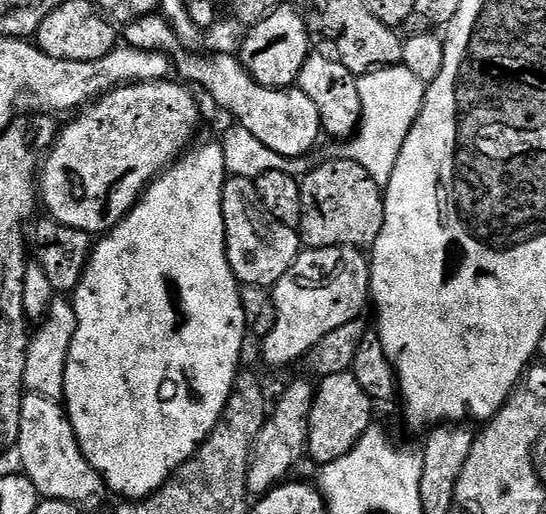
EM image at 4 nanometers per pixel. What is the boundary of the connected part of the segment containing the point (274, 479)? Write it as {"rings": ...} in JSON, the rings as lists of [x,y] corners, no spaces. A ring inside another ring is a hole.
{"rings":[[[297,379],[281,396],[277,399],[277,404],[272,404],[271,410],[268,412],[265,424],[263,425],[259,437],[255,441],[253,451],[249,455],[249,472],[245,477],[245,489],[250,496],[260,497],[266,495],[268,491],[272,491],[282,481],[290,478],[289,470],[300,461],[301,455],[306,454],[307,444],[305,441],[308,431],[309,413],[313,404],[314,384],[308,383],[305,379]]]}

